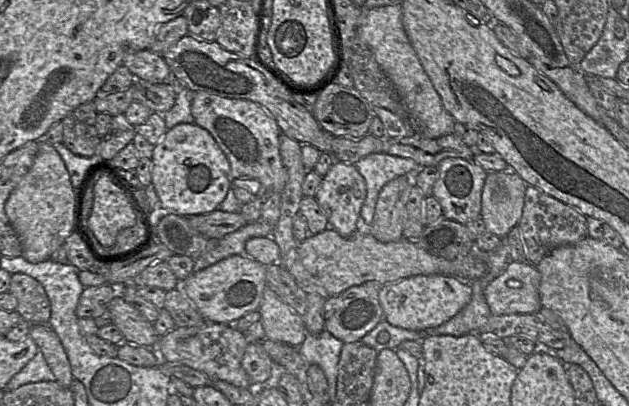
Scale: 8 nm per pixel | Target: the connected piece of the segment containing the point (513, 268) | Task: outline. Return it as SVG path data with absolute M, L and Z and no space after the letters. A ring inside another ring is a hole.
M510 262L504 272L491 281L484 295L492 315L533 314L541 308L541 276L528 262Z

